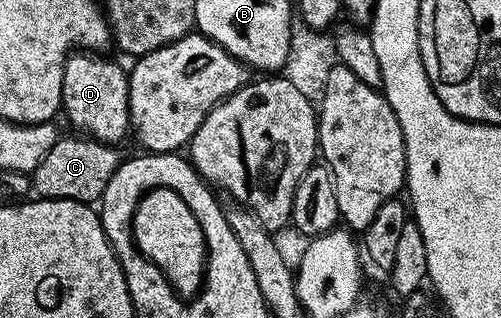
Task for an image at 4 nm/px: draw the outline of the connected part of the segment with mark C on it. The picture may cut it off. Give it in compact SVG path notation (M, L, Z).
M85 135L58 138L45 159L30 174L32 194L40 200L69 199L83 204L96 204L103 196L109 179L121 160L118 148L94 141Z

